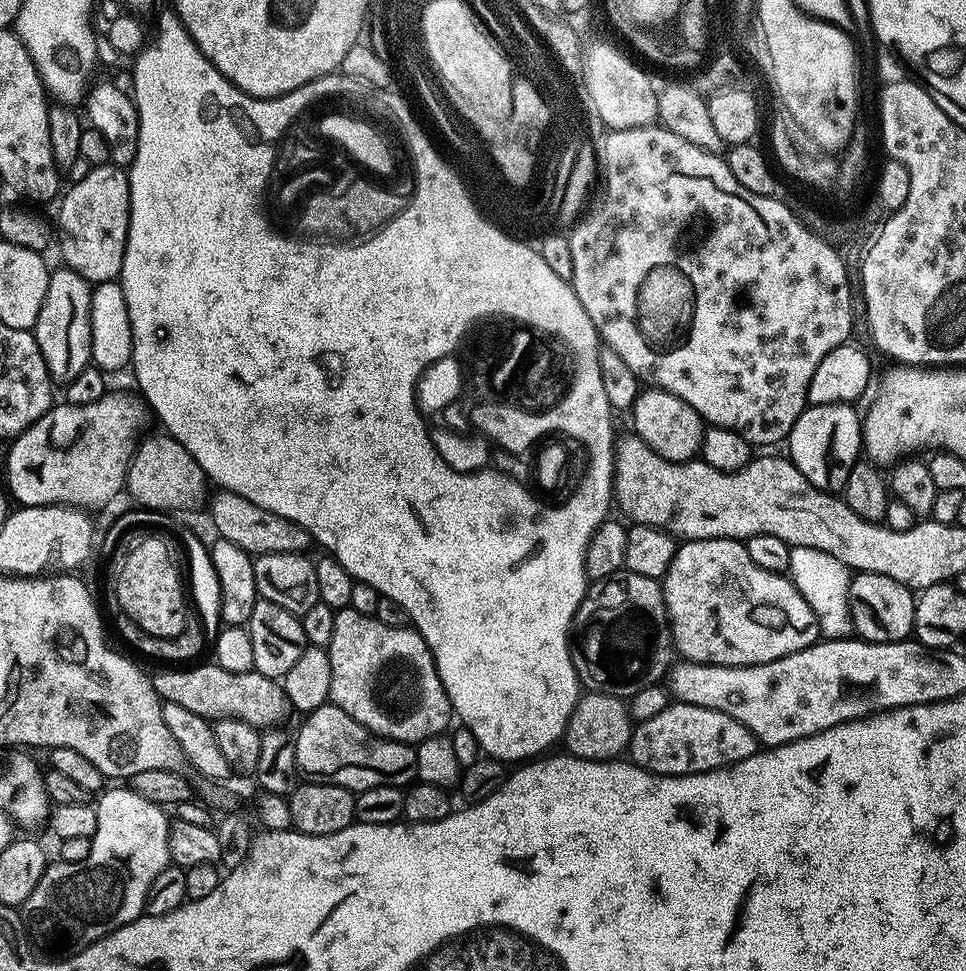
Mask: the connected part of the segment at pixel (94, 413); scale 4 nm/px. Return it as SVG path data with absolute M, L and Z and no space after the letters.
M105 394L90 406L57 403L42 418L29 424L25 432L11 441L8 452L8 488L17 505L59 504L89 506L108 504L116 495L125 491L128 463L133 455L132 420L128 417L128 400L124 396Z

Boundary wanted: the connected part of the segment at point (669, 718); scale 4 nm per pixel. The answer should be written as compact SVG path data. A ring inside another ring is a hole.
M669 703L662 714L654 714L654 718L641 720L635 725L630 745L631 763L638 768L645 768L656 776L689 776L695 772L709 772L715 768L728 768L732 764L750 758L758 751L756 735L749 728L742 726L730 714L722 714L718 710L710 710L693 704Z

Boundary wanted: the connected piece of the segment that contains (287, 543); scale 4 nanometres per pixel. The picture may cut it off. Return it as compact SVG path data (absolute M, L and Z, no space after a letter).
M220 490L217 493L208 508L212 515L212 524L216 527L215 535L221 540L234 542L234 546L246 550L249 556L255 558L282 552L303 553L304 547L310 544L308 531L290 522L290 518L282 518L270 510L262 510L262 506L254 506L250 498L242 498L233 492Z

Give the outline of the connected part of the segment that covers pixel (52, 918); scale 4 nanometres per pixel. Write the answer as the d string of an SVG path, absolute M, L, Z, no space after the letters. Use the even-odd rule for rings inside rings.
M131 786L110 788L99 797L101 800L95 801L98 826L92 835L90 859L82 864L49 863L38 886L34 886L34 894L30 894L30 898L22 906L27 927L31 931L33 928L42 939L49 940L60 948L79 950L93 940L101 940L106 934L118 930L123 924L138 919L144 911L150 882L154 882L154 878L158 878L158 874L162 874L162 870L169 867L172 858L168 845L170 821L168 822L168 816L164 813L167 811Z

